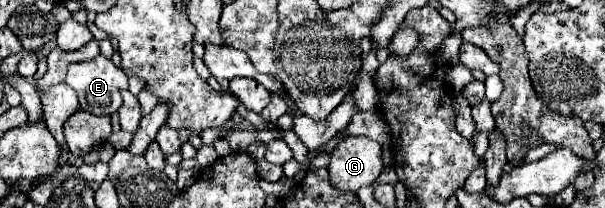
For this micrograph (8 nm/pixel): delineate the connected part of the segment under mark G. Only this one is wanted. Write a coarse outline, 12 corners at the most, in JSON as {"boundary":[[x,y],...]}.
{"boundary":[[346,137],[328,173],[338,191],[358,191],[382,173],[380,143]]}

